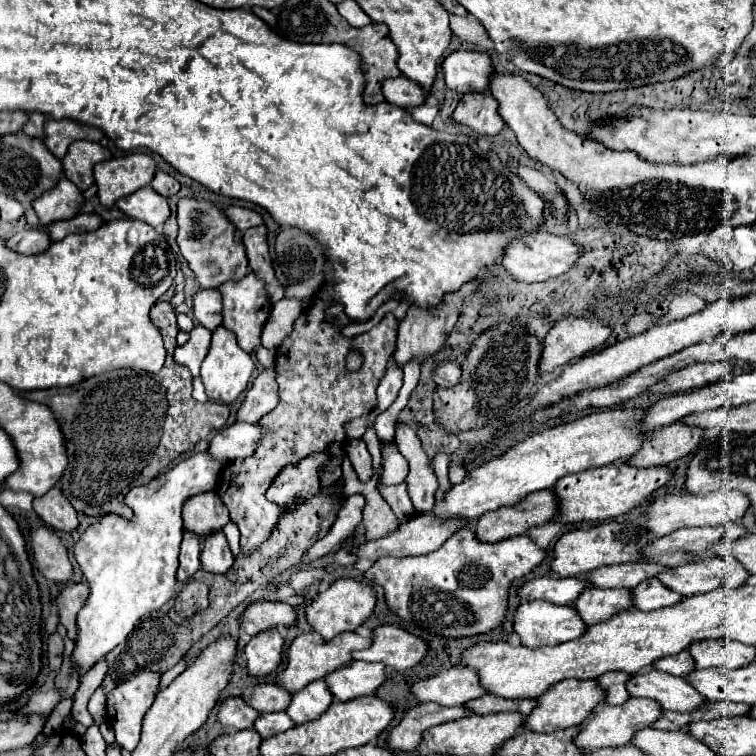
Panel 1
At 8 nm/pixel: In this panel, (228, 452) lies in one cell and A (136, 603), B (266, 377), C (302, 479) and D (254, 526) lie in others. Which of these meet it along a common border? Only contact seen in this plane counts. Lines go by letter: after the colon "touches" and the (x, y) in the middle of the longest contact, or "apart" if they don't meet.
A: touches (213, 458)
B: touches (246, 421)
C: apart
D: touches (255, 448)

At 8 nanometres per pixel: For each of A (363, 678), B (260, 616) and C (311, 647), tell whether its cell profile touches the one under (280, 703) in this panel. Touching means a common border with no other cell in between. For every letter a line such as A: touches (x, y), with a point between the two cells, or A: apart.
A: apart
B: apart
C: touches (281, 687)

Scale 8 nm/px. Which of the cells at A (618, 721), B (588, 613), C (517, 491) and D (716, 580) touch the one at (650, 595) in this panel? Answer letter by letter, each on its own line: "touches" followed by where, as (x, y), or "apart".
A: apart
B: touches (631, 597)
C: apart
D: touches (668, 587)

